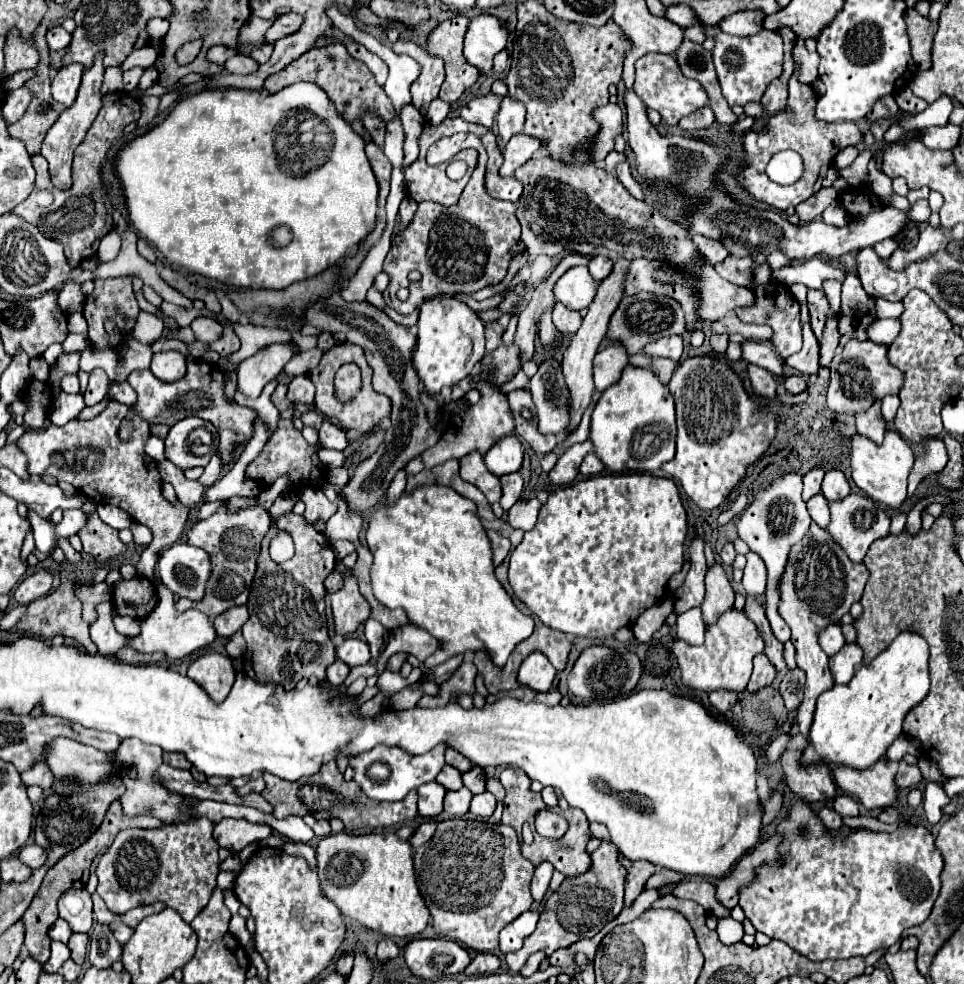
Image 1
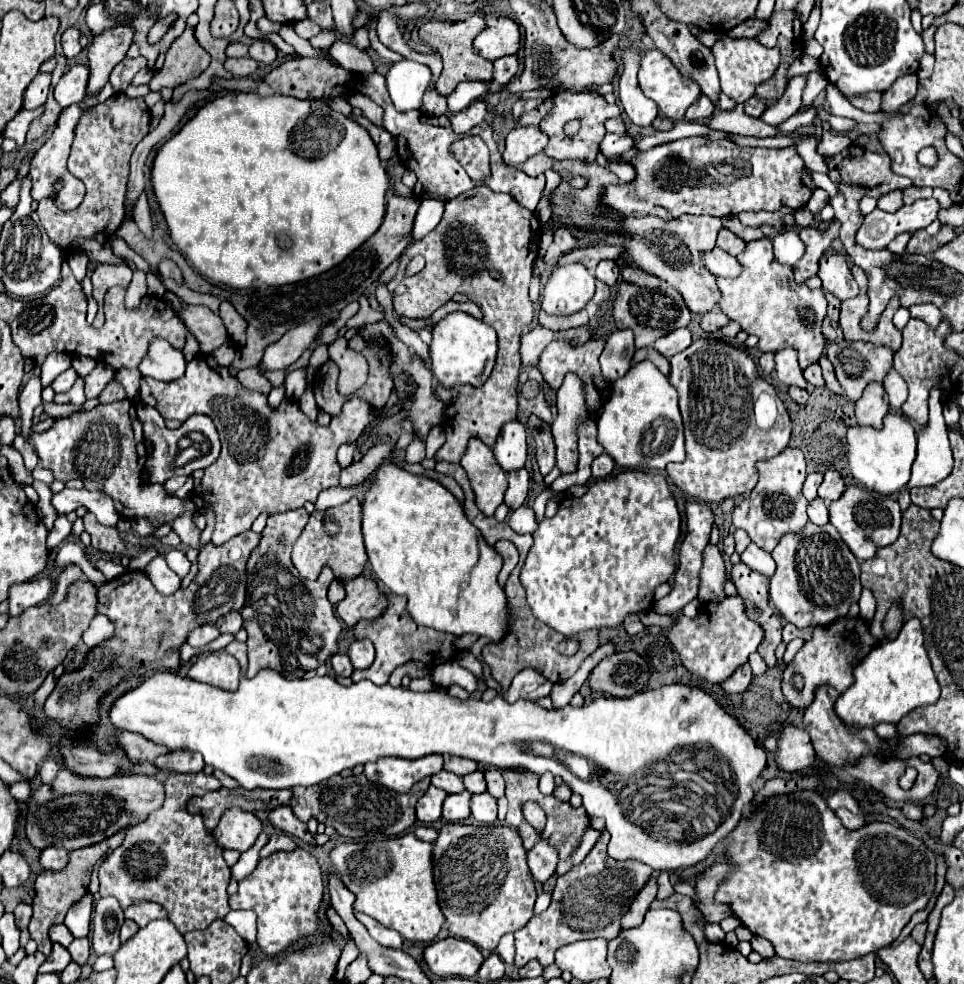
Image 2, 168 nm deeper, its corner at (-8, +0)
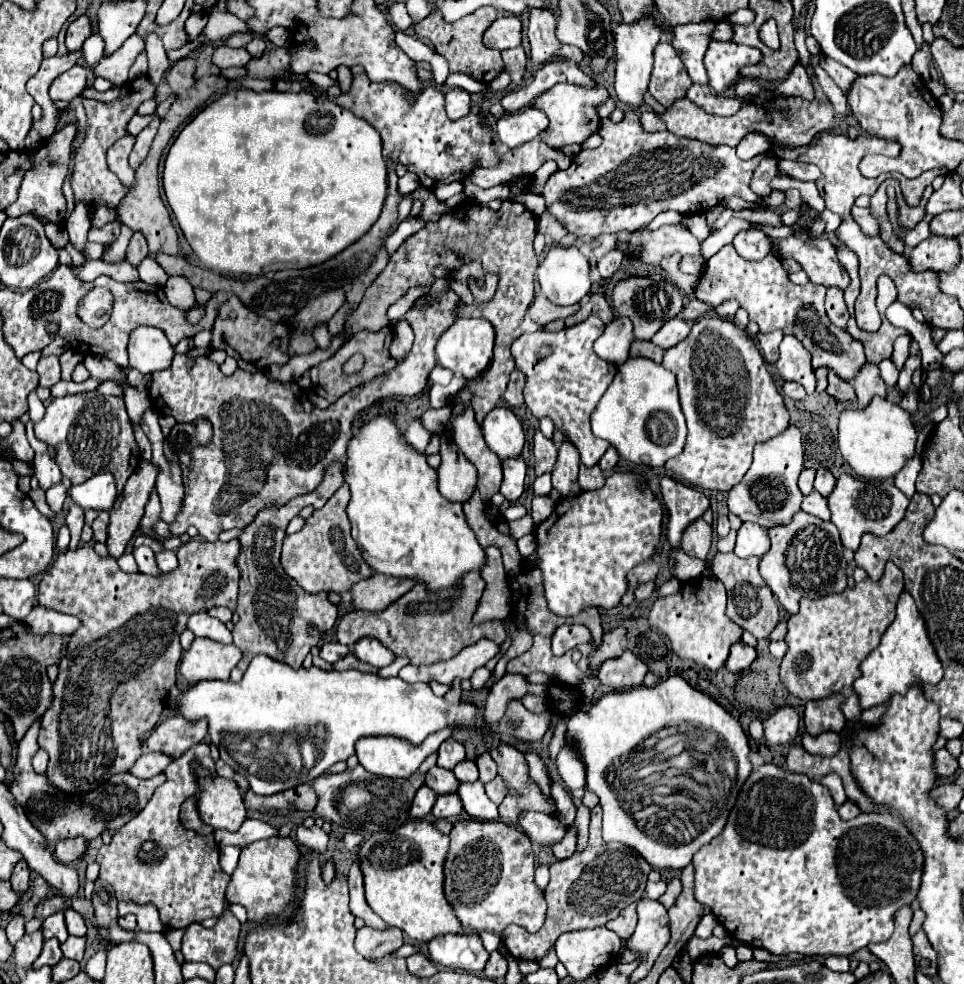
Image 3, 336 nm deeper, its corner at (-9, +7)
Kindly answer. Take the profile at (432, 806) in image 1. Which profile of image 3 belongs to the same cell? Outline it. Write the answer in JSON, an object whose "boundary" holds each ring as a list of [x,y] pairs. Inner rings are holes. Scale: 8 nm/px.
{"boundary":[[[422,785],[418,791],[416,791],[416,797],[412,801],[412,807],[410,807],[410,817],[414,819],[422,819],[430,813],[432,805],[436,801],[436,793],[432,793],[432,789],[428,789],[426,785]]]}

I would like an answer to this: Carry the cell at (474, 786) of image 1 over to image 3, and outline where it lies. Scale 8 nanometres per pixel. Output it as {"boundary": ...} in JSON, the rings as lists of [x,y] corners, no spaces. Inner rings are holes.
{"boundary":[[[470,759],[458,763],[458,765],[452,769],[452,773],[456,775],[458,781],[478,781],[478,769],[476,769],[476,763],[470,761]]]}

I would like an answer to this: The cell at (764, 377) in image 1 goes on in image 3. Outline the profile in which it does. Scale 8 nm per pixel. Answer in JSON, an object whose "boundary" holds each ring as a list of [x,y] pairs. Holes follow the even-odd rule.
{"boundary":[[[772,331],[772,333],[758,333],[756,339],[758,339],[758,345],[762,349],[762,355],[768,363],[776,363],[778,361],[778,345],[782,341],[784,333],[782,331]]]}

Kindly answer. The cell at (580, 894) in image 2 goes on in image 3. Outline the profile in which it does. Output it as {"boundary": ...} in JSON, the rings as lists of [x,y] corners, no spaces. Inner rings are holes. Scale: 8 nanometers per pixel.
{"boundary":[[[596,805],[592,809],[590,837],[586,847],[574,853],[572,857],[550,865],[550,881],[544,891],[548,901],[548,913],[542,929],[538,933],[526,933],[526,929],[520,929],[518,925],[508,925],[502,931],[502,943],[512,957],[538,961],[546,955],[546,951],[556,943],[556,939],[562,933],[606,925],[610,919],[618,917],[618,913],[626,905],[636,903],[644,897],[644,887],[652,867],[632,847],[602,841],[600,821],[602,821],[602,809],[600,805]]]}

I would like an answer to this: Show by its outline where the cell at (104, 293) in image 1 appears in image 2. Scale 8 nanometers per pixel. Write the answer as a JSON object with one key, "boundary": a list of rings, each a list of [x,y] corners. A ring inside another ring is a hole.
{"boundary":[[[111,264],[97,266],[97,270],[91,276],[93,298],[95,298],[97,306],[99,306],[99,312],[97,312],[95,322],[93,322],[95,328],[101,328],[103,322],[105,322],[105,318],[103,318],[103,296],[105,296],[105,292],[111,286],[127,288],[131,284],[131,276],[133,276],[133,270],[129,266],[111,266]]]}

